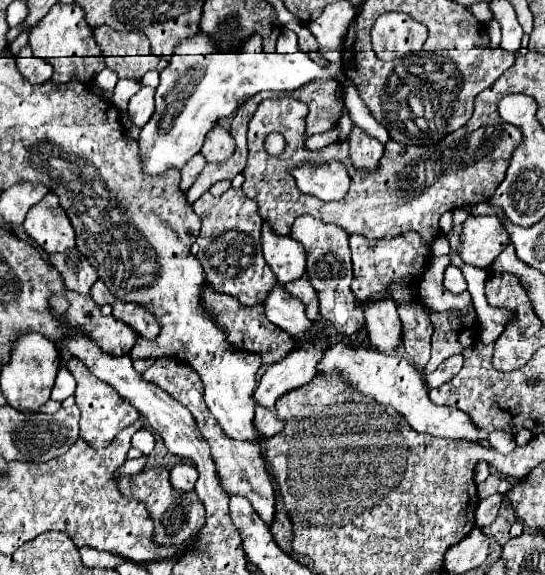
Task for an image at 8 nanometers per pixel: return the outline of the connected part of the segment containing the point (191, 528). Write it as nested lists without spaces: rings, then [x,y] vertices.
[[[155,466],[155,468],[147,468],[133,476],[123,476],[119,480],[119,490],[123,490],[125,496],[133,496],[133,498],[145,502],[145,506],[151,512],[151,518],[155,522],[153,540],[159,546],[181,544],[185,540],[195,538],[205,522],[205,510],[203,510],[203,504],[199,502],[197,494],[193,490],[189,490],[189,492],[175,490],[169,482],[169,470],[165,466]]]

